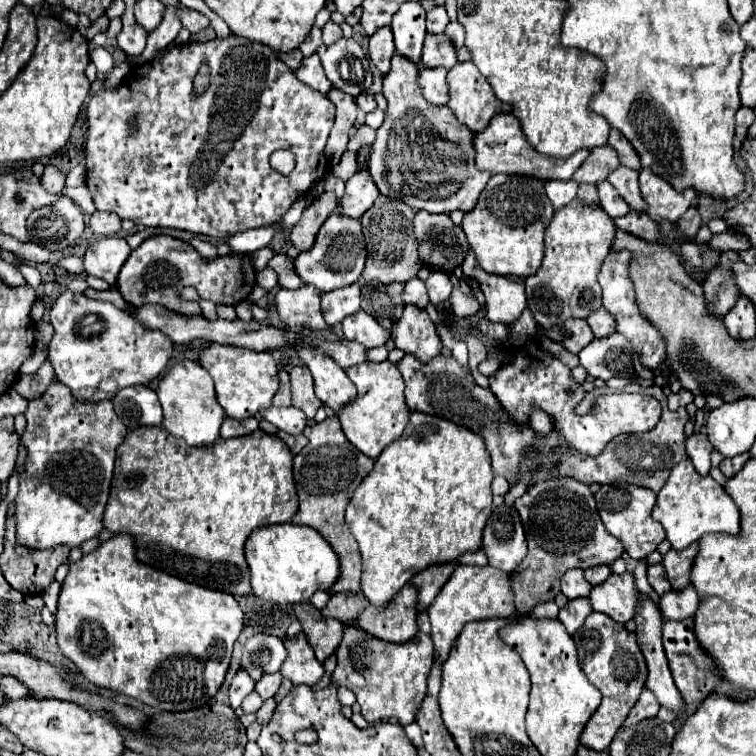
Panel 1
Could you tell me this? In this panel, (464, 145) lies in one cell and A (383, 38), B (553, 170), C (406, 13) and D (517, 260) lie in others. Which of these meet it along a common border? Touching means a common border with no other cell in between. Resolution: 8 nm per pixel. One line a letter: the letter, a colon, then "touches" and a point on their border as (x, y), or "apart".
A: touches (390, 63)
B: touches (474, 158)
C: touches (407, 57)
D: touches (479, 195)

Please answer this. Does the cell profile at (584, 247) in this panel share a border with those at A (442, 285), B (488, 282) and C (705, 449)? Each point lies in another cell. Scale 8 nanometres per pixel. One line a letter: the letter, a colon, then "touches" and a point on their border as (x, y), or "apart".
A: apart
B: touches (525, 293)
C: apart

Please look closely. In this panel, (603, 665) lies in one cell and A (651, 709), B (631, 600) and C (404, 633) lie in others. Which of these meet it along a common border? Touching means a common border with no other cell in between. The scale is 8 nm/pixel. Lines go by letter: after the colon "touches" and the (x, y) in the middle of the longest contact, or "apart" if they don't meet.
A: touches (632, 706)
B: touches (609, 616)
C: apart

